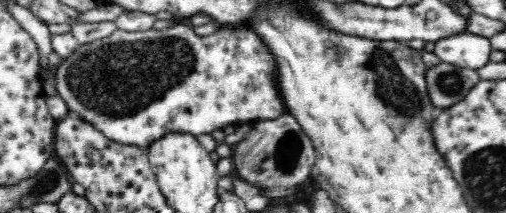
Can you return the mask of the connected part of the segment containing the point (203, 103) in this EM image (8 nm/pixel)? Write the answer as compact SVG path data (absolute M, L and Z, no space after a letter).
M174 24L168 28L156 30L155 28L147 31L123 31L115 30L111 35L79 45L67 59L61 60L54 70L54 78L58 96L60 96L68 106L69 112L87 121L91 126L101 131L105 137L121 145L137 145L137 148L148 149L150 145L161 137L169 133L191 134L195 137L203 134L211 134L213 131L222 130L228 125L238 126L241 123L250 123L261 120L275 120L285 114L285 103L277 97L277 83L273 81L274 59L268 49L262 44L261 38L253 31L241 29L241 27L221 27L208 36L199 36L190 25Z

